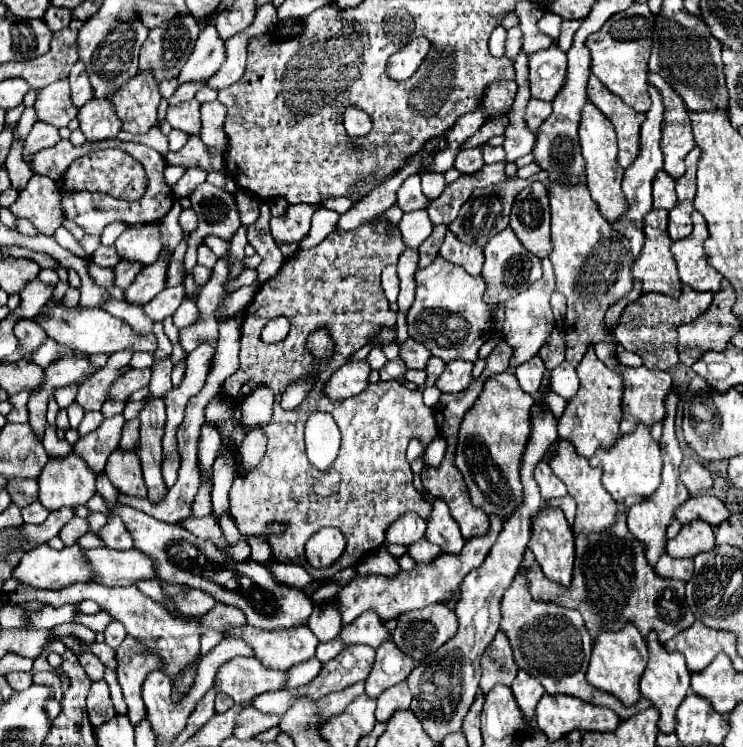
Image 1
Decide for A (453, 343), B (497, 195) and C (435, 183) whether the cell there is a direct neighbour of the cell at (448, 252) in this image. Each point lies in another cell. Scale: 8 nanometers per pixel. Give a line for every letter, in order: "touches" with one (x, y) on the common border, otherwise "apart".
A: touches (459, 265)
B: touches (462, 240)
C: apart

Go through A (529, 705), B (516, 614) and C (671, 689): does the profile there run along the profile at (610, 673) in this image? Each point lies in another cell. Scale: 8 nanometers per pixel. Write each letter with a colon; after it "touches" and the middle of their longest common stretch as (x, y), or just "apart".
A: apart
B: touches (602, 689)
C: touches (645, 667)

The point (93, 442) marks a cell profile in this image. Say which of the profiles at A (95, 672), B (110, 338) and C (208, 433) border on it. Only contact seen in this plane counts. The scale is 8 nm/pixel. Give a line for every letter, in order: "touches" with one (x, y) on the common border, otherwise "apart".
A: apart
B: apart
C: apart

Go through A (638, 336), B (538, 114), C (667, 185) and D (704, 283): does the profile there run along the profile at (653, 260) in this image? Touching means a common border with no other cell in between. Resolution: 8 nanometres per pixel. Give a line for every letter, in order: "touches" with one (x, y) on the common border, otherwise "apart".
A: touches (666, 294)
B: apart
C: touches (661, 208)
D: touches (676, 264)

